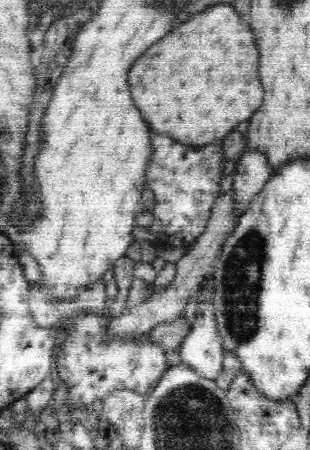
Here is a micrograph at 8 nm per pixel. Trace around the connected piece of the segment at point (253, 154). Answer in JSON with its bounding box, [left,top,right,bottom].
[229,150,273,215]

